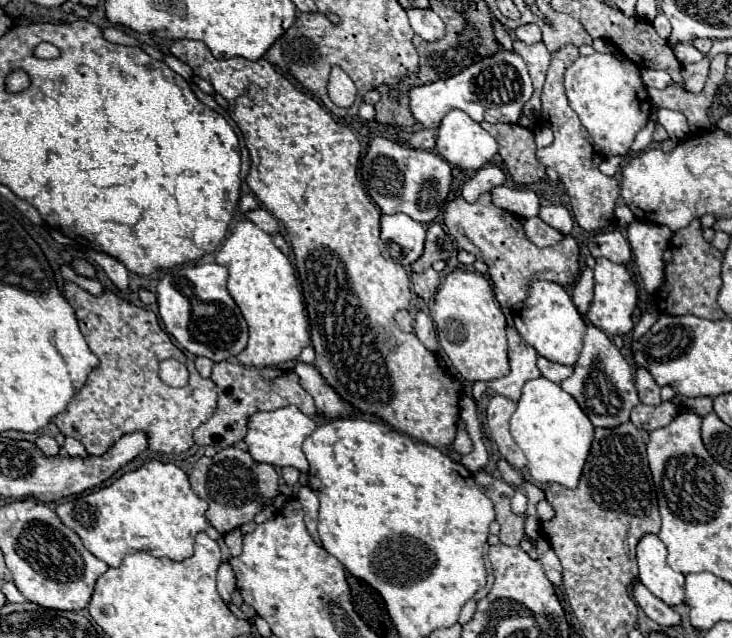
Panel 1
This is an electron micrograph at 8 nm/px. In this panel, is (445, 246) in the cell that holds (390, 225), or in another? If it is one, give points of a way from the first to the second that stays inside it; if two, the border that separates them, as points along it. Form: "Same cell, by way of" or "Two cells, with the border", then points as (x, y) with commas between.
Two cells, with the border (412, 271), (412, 265), (415, 263), (415, 260), (418, 260), (419, 256), (423, 254), (424, 243), (426, 238), (426, 226)

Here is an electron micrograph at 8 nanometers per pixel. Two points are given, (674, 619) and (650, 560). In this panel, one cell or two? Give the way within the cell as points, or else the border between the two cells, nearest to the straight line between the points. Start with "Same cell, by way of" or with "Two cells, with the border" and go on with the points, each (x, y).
Two cells, with the border (638, 579), (651, 594), (657, 596), (659, 600), (663, 600), (665, 604), (677, 609)

